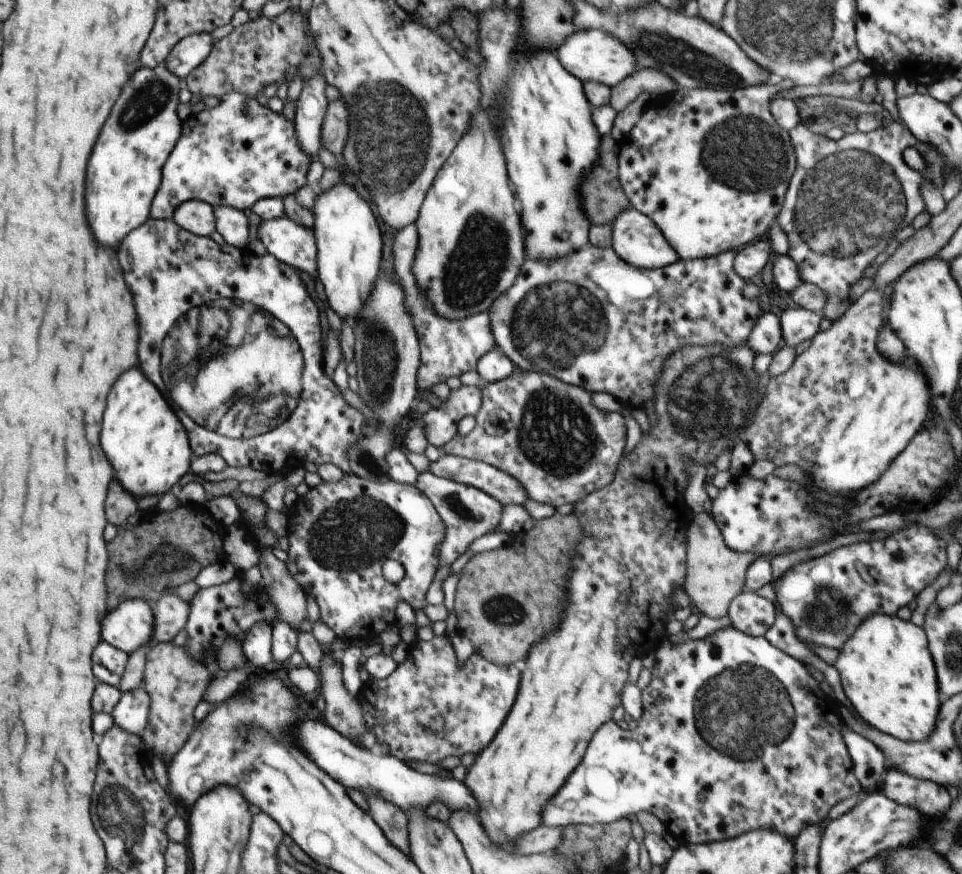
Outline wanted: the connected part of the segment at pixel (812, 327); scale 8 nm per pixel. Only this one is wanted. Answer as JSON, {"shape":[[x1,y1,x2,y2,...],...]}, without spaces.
{"shape":[[799,307,786,309,779,319,785,344,796,348,798,344,816,336,822,318,815,312]]}

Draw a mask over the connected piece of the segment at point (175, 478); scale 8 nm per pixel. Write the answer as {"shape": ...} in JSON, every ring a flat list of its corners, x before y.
{"shape":[[138,368,126,372,126,376,114,384,114,392,110,392,106,428,102,428,102,448,110,452,122,488,137,499,150,495,162,497,190,470,192,450,186,429,156,386]]}

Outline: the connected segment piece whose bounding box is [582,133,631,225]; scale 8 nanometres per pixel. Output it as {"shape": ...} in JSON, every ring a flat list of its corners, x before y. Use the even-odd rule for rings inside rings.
{"shape":[[611,133,601,136,599,161,582,186,584,210,590,222,596,225,610,225,623,211,630,209,631,202,619,181,618,152,614,152,616,142]]}

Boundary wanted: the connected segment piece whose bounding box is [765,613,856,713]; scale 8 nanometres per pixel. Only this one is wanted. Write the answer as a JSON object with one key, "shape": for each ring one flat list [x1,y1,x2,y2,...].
{"shape":[[777,613,774,624,768,629,765,637,782,652,820,670,825,676,825,681,832,685,837,706,846,705,853,710,853,713,856,713,842,688,838,669,834,665,827,663,822,657,819,657,796,636,794,625,787,616]]}

